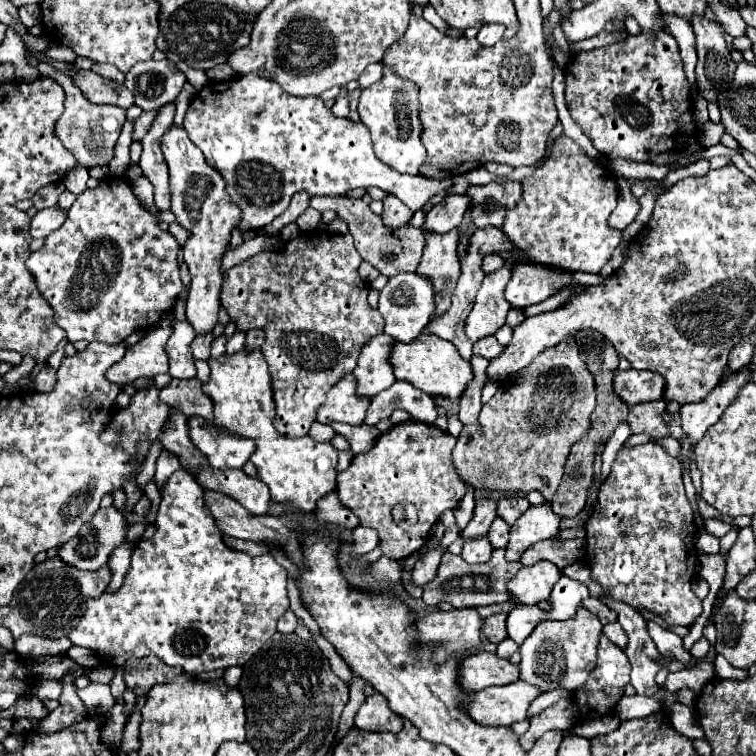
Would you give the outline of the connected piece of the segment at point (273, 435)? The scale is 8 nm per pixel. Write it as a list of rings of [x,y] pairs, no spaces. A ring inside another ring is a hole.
[[[241,349],[235,355],[223,353],[219,359],[209,357],[207,363],[211,367],[211,375],[209,375],[209,381],[203,383],[203,391],[205,391],[207,397],[211,397],[213,407],[215,407],[215,421],[213,423],[217,427],[225,427],[231,433],[251,437],[255,441],[257,449],[251,455],[251,463],[257,467],[259,479],[263,483],[267,483],[267,487],[271,491],[271,499],[275,503],[293,503],[295,507],[299,507],[303,511],[313,511],[317,501],[335,489],[337,449],[333,449],[331,443],[317,443],[309,435],[299,437],[299,439],[287,439],[287,437],[277,433],[277,429],[273,427],[275,401],[273,401],[273,391],[271,391],[271,385],[269,385],[271,375],[269,375],[269,367],[267,367],[267,361],[261,353],[261,349],[253,349],[253,351]]]

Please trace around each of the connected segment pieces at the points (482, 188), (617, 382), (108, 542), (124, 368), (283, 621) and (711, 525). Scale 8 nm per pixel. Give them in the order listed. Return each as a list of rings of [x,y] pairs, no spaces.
[[[511,179],[475,185],[465,191],[471,199],[471,221],[483,229],[487,225],[501,227],[505,211],[511,211],[521,201],[521,185]]]
[[[617,369],[615,377],[613,377],[613,389],[627,405],[635,405],[635,403],[661,399],[665,383],[663,383],[661,375],[657,375],[657,373],[647,373],[647,371],[641,373],[635,369],[629,369],[629,371]]]
[[[99,509],[91,523],[81,527],[79,537],[59,547],[59,557],[81,571],[97,571],[107,563],[111,551],[126,541],[126,533],[127,523],[117,509]]]
[[[163,319],[157,323],[157,327],[151,329],[151,333],[141,339],[139,343],[131,345],[121,361],[109,367],[107,377],[117,383],[133,383],[139,377],[155,377],[159,373],[167,373],[167,353],[165,343],[171,335],[169,319]]]
[[[287,611],[281,619],[279,619],[279,625],[277,625],[277,631],[279,633],[293,633],[297,627],[297,617],[293,611]]]
[[[707,519],[705,521],[705,529],[711,533],[711,535],[715,535],[715,537],[725,537],[729,531],[731,531],[731,527],[735,527],[735,525],[731,525],[731,523],[725,523],[725,521],[719,521],[719,519]]]

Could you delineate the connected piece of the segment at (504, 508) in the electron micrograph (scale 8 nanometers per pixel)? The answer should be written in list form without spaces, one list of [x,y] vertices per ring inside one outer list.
[[[509,497],[509,499],[501,499],[497,505],[497,515],[507,521],[509,525],[515,523],[517,517],[521,517],[525,511],[529,509],[529,501],[525,497]]]

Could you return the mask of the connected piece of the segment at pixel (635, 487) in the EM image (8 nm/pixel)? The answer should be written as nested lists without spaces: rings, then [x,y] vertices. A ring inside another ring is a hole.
[[[645,443],[637,447],[621,447],[617,451],[611,473],[599,491],[599,501],[587,521],[585,561],[591,567],[593,579],[597,579],[607,593],[603,597],[629,603],[631,607],[643,607],[663,617],[669,625],[693,625],[701,615],[701,599],[691,591],[691,579],[697,573],[693,509],[685,497],[681,465],[661,445]]]

